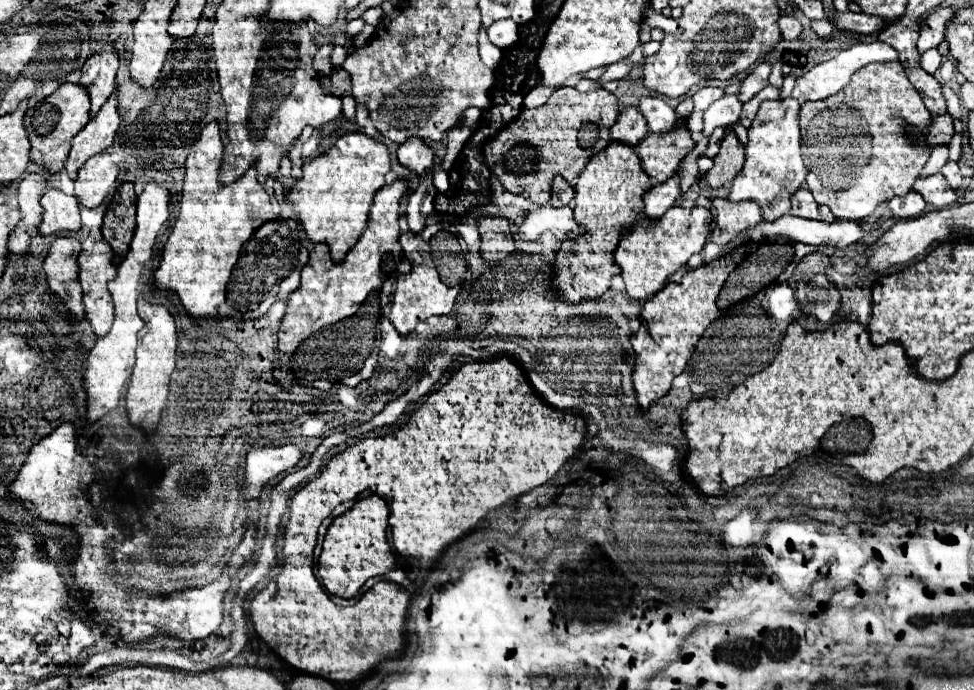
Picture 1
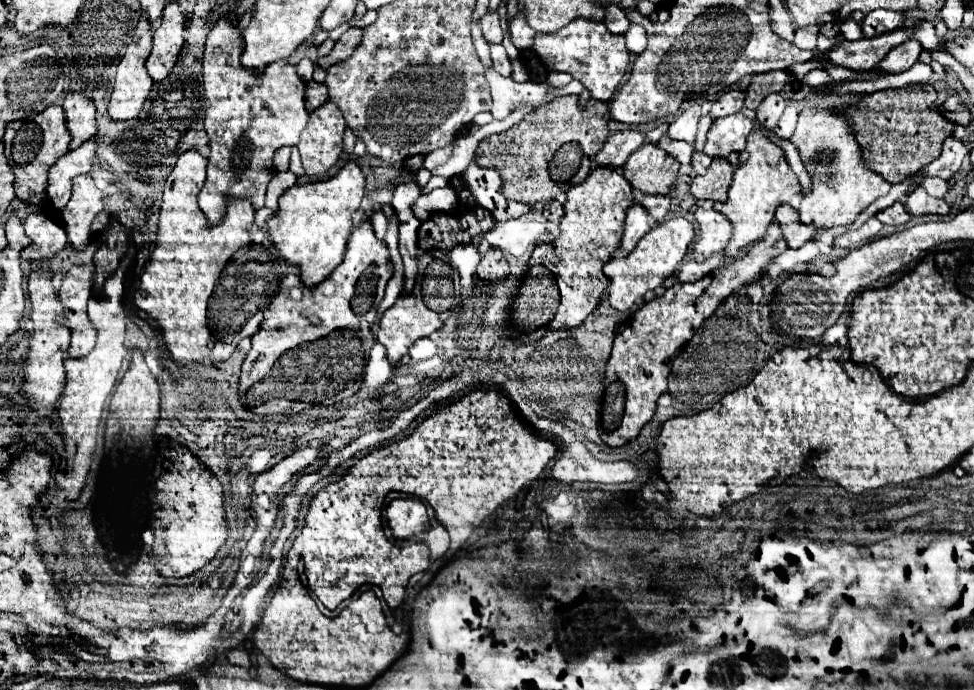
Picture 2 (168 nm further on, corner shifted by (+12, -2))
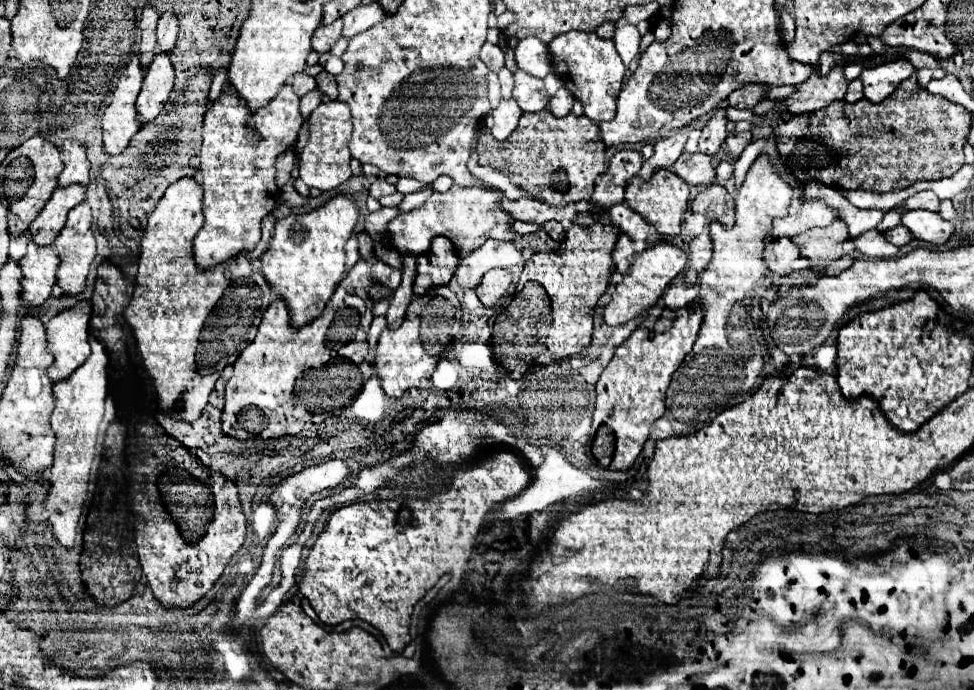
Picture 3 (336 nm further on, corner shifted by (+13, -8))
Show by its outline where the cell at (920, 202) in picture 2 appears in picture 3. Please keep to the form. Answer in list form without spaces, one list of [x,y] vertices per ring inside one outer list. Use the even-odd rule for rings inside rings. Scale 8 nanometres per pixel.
[[[905,211],[901,223],[913,233],[913,237],[923,239],[931,245],[943,245],[955,231],[951,221],[945,221],[939,213],[931,211]]]

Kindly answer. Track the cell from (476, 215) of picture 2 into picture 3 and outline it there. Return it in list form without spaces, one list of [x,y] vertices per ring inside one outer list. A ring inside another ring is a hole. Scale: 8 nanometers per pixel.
[[[445,237],[433,239],[429,251],[425,255],[417,255],[417,275],[415,275],[415,293],[425,295],[425,291],[433,285],[445,285],[453,277],[459,263],[457,251],[453,251],[453,243]]]

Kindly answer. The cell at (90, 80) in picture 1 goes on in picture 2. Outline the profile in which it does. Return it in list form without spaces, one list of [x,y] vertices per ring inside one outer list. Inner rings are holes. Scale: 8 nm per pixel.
[[[68,93],[64,97],[64,115],[66,115],[66,127],[72,135],[70,151],[78,149],[82,143],[94,137],[96,133],[96,107],[92,99],[84,97],[82,93]]]

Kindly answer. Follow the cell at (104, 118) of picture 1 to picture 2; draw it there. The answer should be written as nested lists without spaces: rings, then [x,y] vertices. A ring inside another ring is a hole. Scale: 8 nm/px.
[[[96,137],[86,141],[86,145],[78,147],[74,153],[66,153],[62,159],[58,159],[56,165],[50,167],[48,173],[48,199],[54,209],[62,211],[66,203],[70,201],[70,191],[72,191],[72,179],[84,173],[90,173],[92,163],[90,159],[96,153]]]

